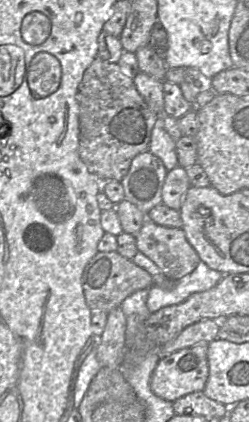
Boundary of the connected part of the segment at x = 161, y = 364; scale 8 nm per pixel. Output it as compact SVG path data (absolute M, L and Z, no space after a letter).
M197 344L162 357L152 372L151 391L159 398L172 403L187 394L202 391L209 373L207 348L207 344Z

